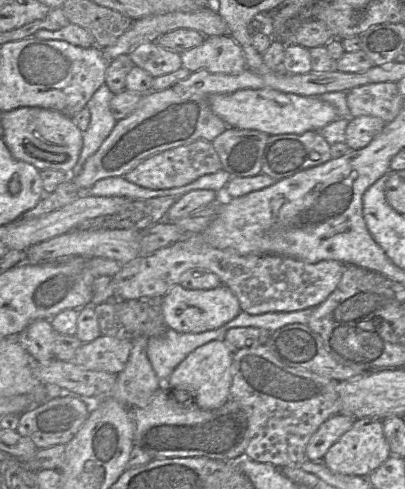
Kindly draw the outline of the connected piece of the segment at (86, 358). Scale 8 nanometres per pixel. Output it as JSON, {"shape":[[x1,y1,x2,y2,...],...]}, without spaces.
{"shape":[[101,335,94,341,83,343,76,351,74,358,70,362,87,370,105,371,118,374,124,370,130,357,132,347,132,340]]}

